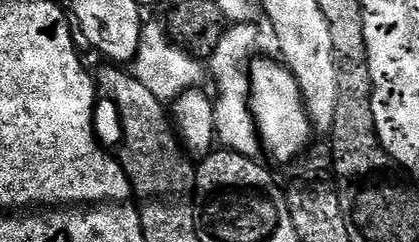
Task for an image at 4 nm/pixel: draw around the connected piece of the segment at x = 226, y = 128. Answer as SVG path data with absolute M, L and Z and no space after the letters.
M252 23L228 25L221 34L212 55L208 57L207 68L214 78L218 92L215 92L214 110L216 124L216 141L226 150L235 151L247 158L258 159L263 152L263 145L257 135L253 109L249 105L248 67L256 55L259 32Z

